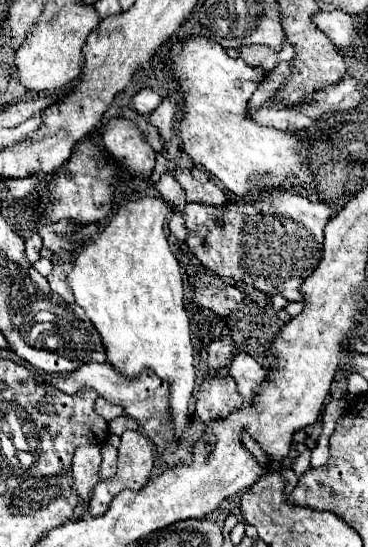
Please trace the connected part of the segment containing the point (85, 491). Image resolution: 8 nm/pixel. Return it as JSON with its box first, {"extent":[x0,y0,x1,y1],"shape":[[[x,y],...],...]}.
{"extent":[72,445,100,499],"shape":[[[82,445],[74,453],[72,459],[72,473],[74,473],[74,487],[82,499],[90,497],[90,487],[98,483],[98,467],[100,467],[100,447],[98,445]]]}

